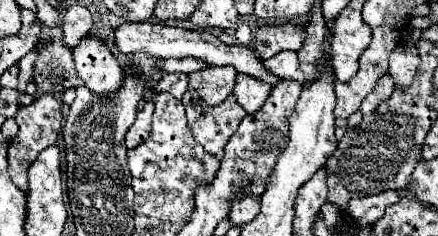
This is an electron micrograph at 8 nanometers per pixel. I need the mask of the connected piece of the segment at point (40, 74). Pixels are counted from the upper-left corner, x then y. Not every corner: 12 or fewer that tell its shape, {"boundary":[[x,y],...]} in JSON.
{"boundary":[[58,38],[40,48],[32,80],[60,96],[84,84]]}

